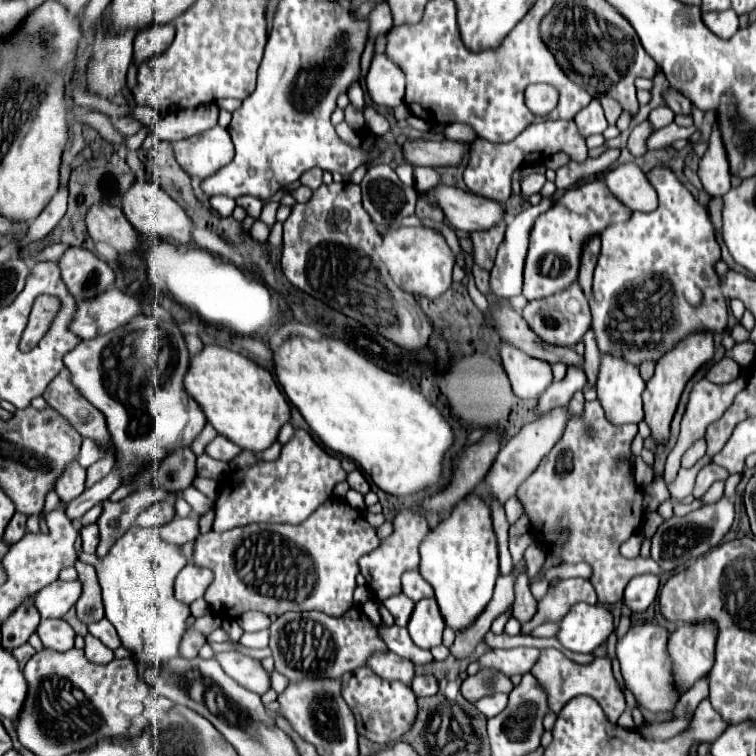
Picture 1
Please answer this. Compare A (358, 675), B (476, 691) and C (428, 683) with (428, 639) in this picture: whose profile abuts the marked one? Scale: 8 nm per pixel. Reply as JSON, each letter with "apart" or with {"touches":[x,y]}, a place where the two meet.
{"A":"apart","B":"apart","C":"apart"}

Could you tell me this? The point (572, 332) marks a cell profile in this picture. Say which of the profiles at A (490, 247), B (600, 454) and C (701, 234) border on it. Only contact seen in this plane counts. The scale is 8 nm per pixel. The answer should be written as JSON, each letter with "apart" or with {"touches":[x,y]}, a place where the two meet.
{"A":"apart","B":"apart","C":{"touches":[590,312]}}

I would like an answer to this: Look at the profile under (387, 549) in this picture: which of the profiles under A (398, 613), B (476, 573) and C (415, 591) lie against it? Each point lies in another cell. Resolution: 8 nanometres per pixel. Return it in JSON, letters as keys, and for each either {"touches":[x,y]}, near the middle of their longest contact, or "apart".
{"A":{"touches":[391,595]},"B":{"touches":[419,547]},"C":{"touches":[403,575]}}

